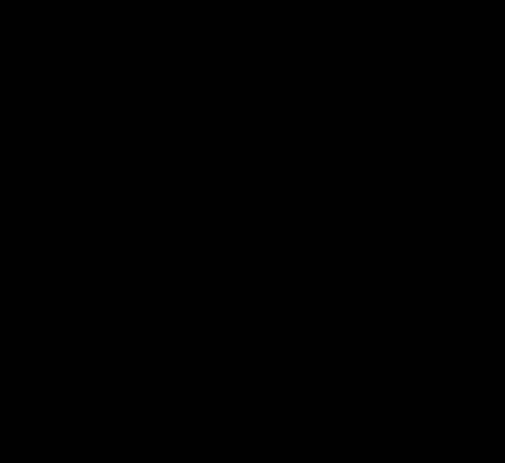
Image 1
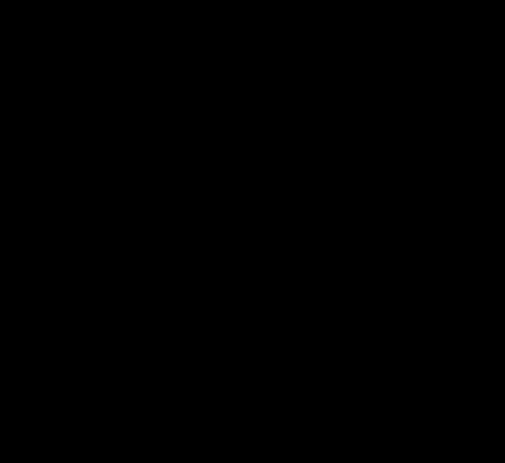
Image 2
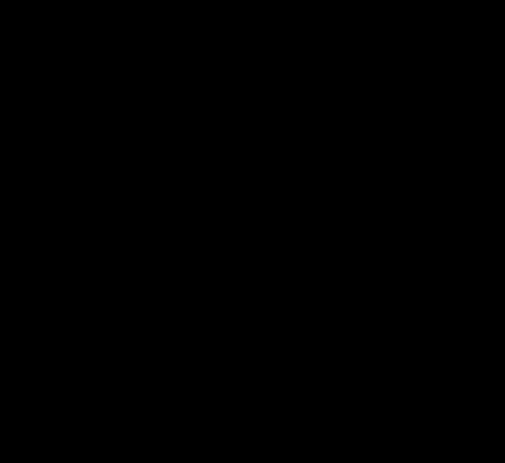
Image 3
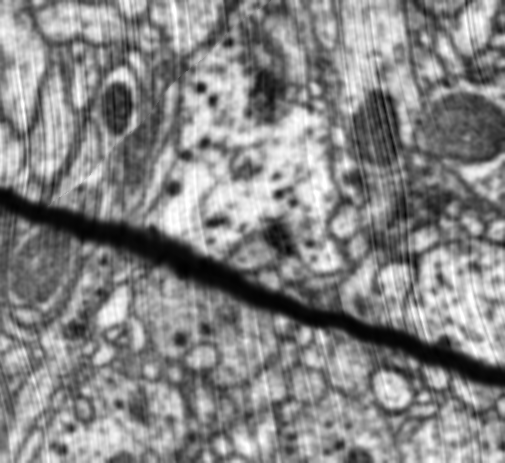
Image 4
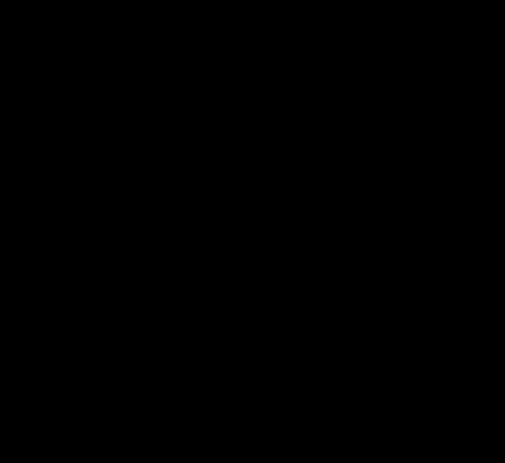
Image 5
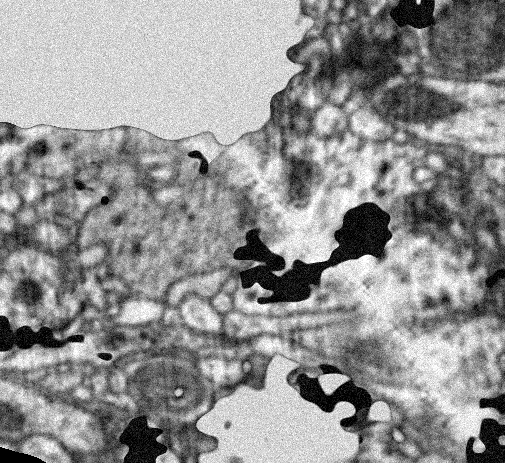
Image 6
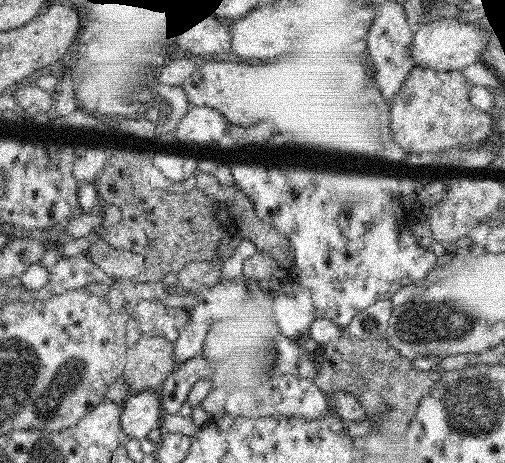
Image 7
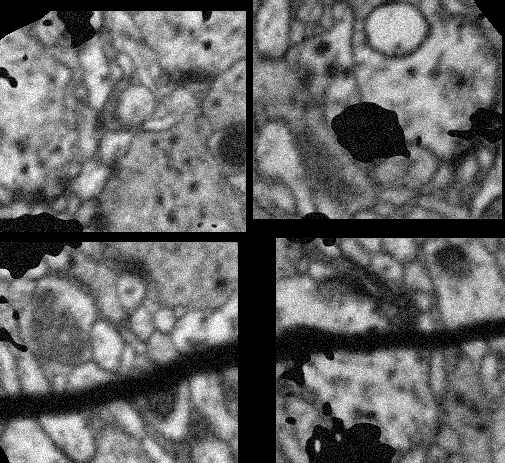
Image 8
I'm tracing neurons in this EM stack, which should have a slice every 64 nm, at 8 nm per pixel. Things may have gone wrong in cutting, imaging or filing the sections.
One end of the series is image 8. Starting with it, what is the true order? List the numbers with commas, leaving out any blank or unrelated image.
8, 6, 4, 7

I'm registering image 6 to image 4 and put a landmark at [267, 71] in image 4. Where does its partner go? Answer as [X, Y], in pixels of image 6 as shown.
[438, 216]

